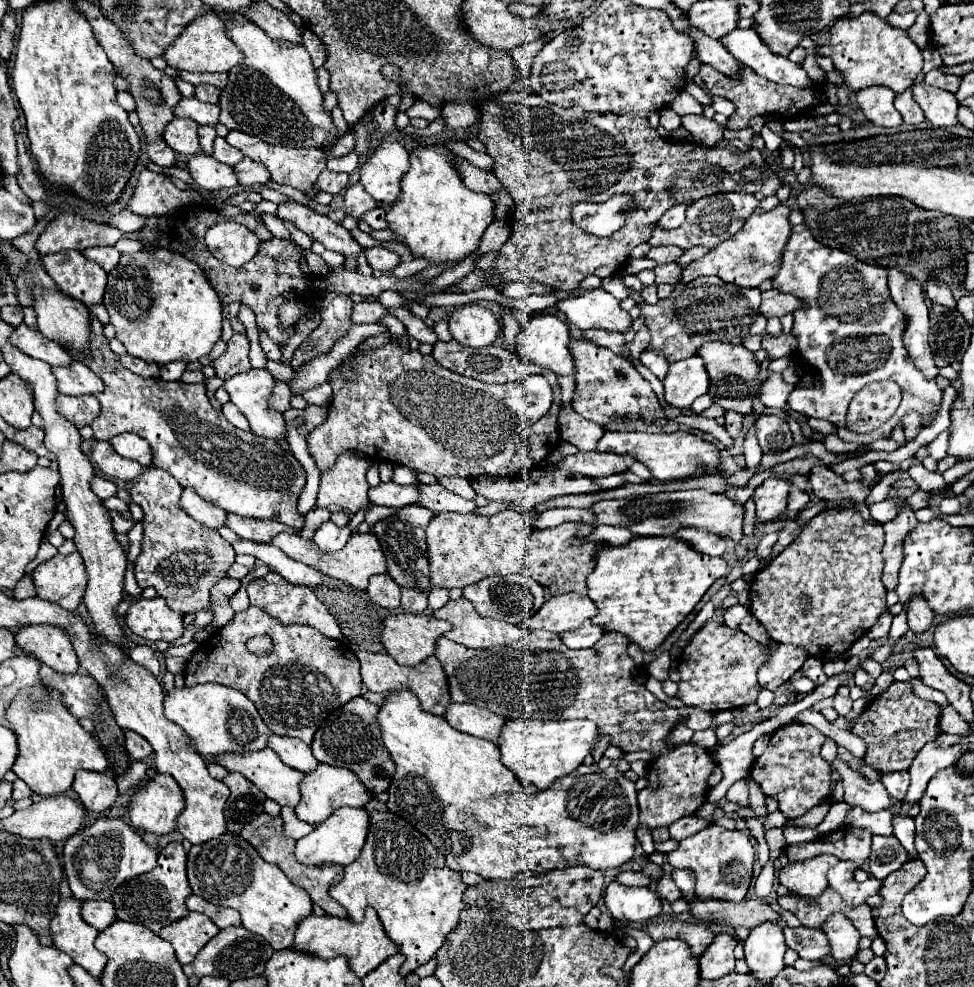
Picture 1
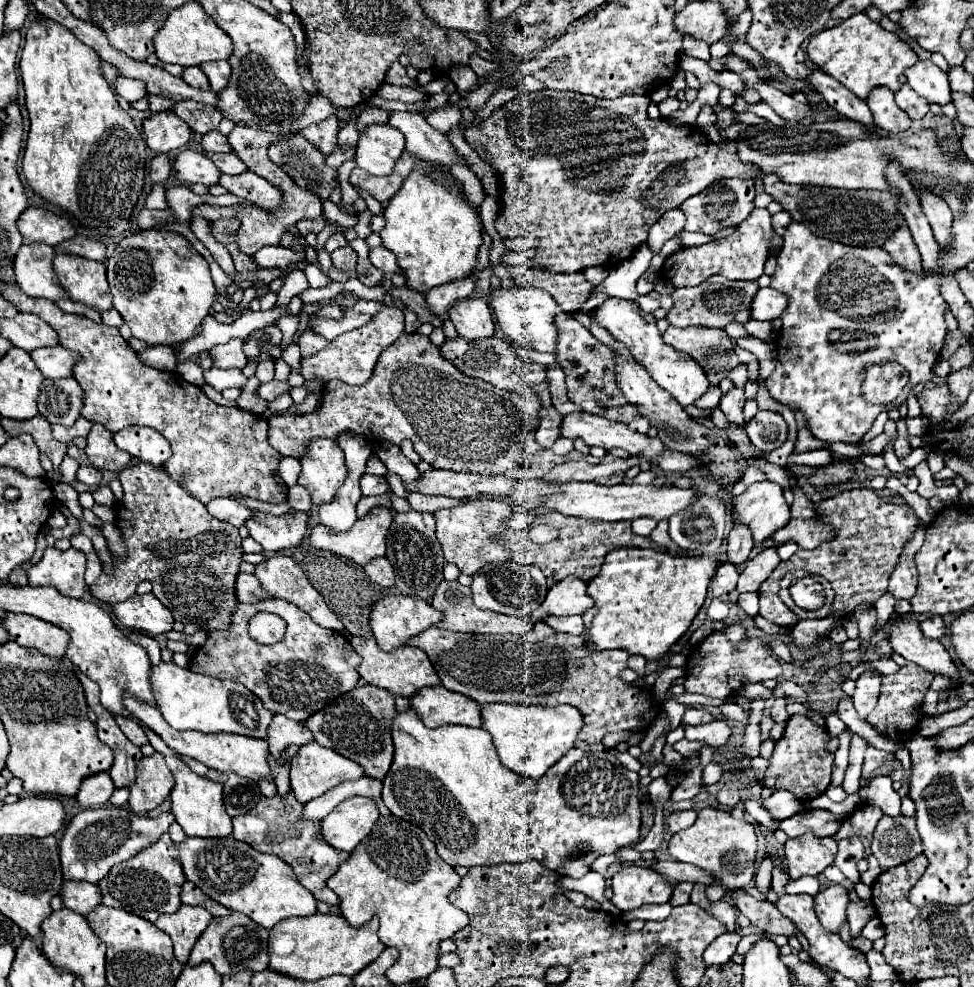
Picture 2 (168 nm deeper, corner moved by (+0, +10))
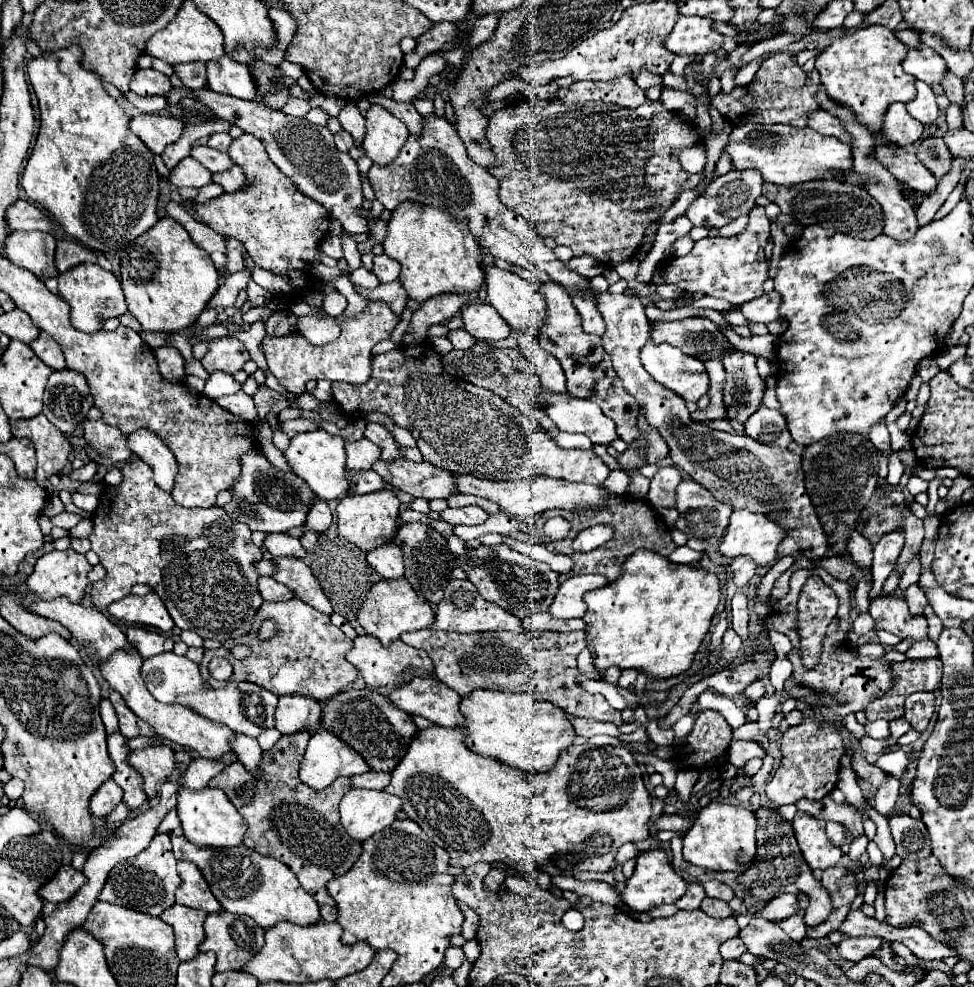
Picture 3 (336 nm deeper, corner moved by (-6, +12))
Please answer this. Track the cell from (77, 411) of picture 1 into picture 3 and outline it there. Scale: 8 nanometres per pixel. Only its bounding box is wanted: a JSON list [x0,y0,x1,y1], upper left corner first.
[43,368,93,430]

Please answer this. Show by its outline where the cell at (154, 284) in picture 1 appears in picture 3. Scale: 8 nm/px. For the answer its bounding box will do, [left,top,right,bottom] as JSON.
[119,216,219,334]

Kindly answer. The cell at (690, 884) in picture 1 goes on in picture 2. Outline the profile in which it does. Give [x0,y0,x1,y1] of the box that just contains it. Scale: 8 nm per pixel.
[691,884,711,908]

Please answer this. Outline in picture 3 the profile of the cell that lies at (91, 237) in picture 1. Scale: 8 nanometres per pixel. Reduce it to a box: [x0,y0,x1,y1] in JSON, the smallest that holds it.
[7,200,55,234]

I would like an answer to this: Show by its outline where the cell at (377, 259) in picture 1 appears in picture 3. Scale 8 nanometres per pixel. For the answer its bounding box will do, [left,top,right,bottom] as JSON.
[373,254,399,282]

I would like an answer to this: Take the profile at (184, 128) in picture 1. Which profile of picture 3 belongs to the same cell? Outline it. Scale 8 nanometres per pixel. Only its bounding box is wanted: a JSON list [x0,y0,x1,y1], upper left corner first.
[131,114,183,154]

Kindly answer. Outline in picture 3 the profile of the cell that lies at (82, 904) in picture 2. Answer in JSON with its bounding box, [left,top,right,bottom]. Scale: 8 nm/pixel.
[39,866,85,902]

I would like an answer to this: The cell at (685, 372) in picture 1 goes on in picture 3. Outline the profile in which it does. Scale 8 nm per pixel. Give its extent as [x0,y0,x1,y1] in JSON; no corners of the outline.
[639,336,709,402]

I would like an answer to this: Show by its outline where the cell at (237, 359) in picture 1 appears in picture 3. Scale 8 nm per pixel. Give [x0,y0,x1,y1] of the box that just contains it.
[201,336,249,374]

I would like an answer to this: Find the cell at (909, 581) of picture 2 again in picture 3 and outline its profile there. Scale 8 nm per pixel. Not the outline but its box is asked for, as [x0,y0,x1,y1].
[905,584,927,614]

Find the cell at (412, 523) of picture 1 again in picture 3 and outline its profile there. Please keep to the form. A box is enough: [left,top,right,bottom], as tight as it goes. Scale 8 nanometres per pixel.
[393,522,455,606]

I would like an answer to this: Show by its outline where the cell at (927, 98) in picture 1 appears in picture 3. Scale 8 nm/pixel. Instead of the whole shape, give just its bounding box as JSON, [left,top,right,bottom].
[903,46,949,86]

